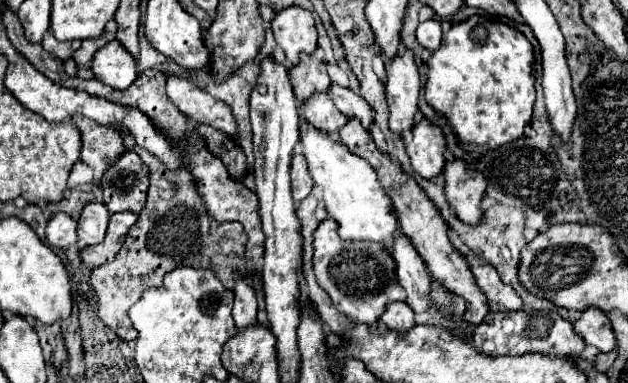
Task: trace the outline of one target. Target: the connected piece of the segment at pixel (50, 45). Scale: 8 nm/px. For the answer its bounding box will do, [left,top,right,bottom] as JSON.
[42,31,80,61]

